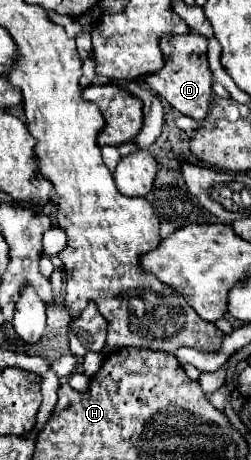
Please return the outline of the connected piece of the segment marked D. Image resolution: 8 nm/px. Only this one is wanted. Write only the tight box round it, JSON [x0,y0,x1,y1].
[144,34,212,120]

